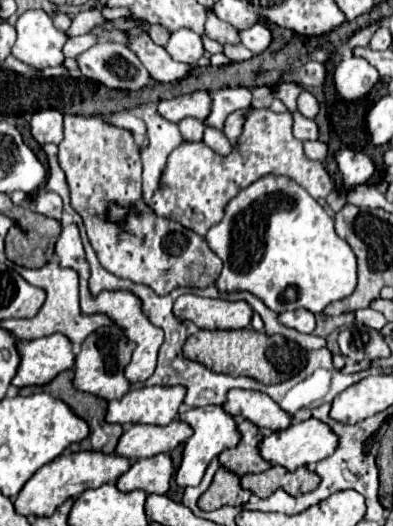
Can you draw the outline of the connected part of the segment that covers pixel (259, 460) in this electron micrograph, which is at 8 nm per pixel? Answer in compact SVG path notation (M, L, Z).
M238 420L238 434L240 434L238 446L232 450L224 450L218 456L220 466L238 476L268 470L272 464L266 462L258 452L258 442L262 440L260 430L248 420Z

